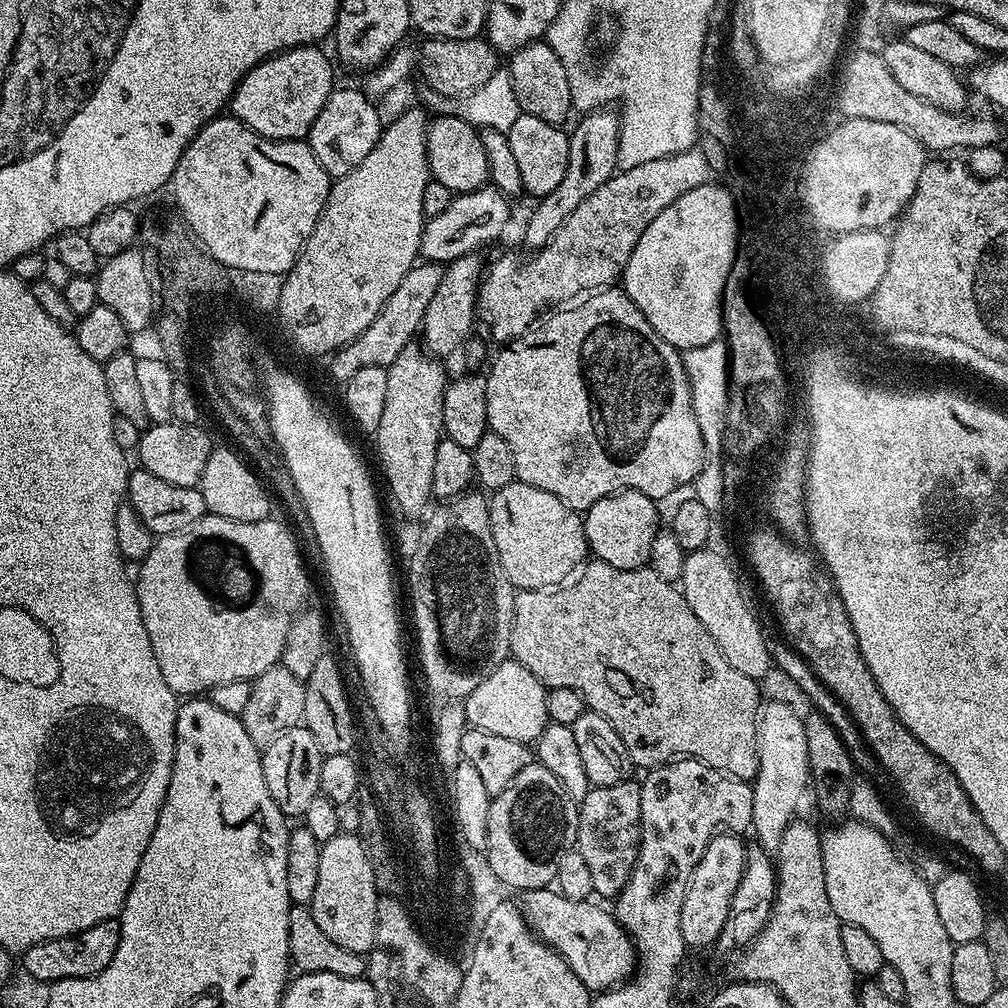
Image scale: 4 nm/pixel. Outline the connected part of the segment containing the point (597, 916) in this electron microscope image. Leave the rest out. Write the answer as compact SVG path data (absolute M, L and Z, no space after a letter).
M555 887L529 888L519 893L518 907L528 927L553 948L578 974L589 993L599 994L631 977L638 961L631 936L611 911L591 904L591 899L572 900Z

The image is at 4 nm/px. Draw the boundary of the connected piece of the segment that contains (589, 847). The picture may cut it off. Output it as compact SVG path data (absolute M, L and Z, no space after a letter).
M629 778L614 786L589 787L586 798L578 802L578 834L576 848L580 852L593 883L596 896L615 898L630 882L630 874L636 865L640 849L640 784Z

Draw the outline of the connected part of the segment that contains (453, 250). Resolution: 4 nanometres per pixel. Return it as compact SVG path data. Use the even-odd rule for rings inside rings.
M491 186L453 195L442 214L427 217L420 234L419 255L428 262L447 262L477 253L478 248L503 234L508 224L508 204L509 197Z

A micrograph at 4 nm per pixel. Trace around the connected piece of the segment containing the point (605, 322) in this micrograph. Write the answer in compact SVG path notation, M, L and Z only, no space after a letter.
M609 286L603 290L597 290L587 298L581 299L579 302L573 303L571 306L565 307L563 310L556 310L547 318L541 319L539 323L528 329L523 336L517 336L505 343L504 348L492 360L492 369L486 372L486 418L491 431L497 432L499 436L506 442L506 446L510 446L510 454L514 454L514 470L516 471L516 480L522 484L530 486L538 486L538 490L546 490L550 494L557 496L562 503L568 508L573 508L578 513L587 512L590 506L594 506L594 502L598 502L602 498L612 496L616 492L625 490L630 492L641 492L649 496L651 500L663 501L663 496L671 494L675 488L680 488L683 484L691 485L700 467L704 465L704 443L702 442L702 434L698 430L698 418L694 418L694 406L692 405L692 395L690 394L690 386L688 385L688 375L684 369L684 357L674 346L670 346L662 337L654 330L654 326L650 326L650 322L646 322L646 318L642 314L642 310L638 310L638 306L634 301L625 294L619 287Z

